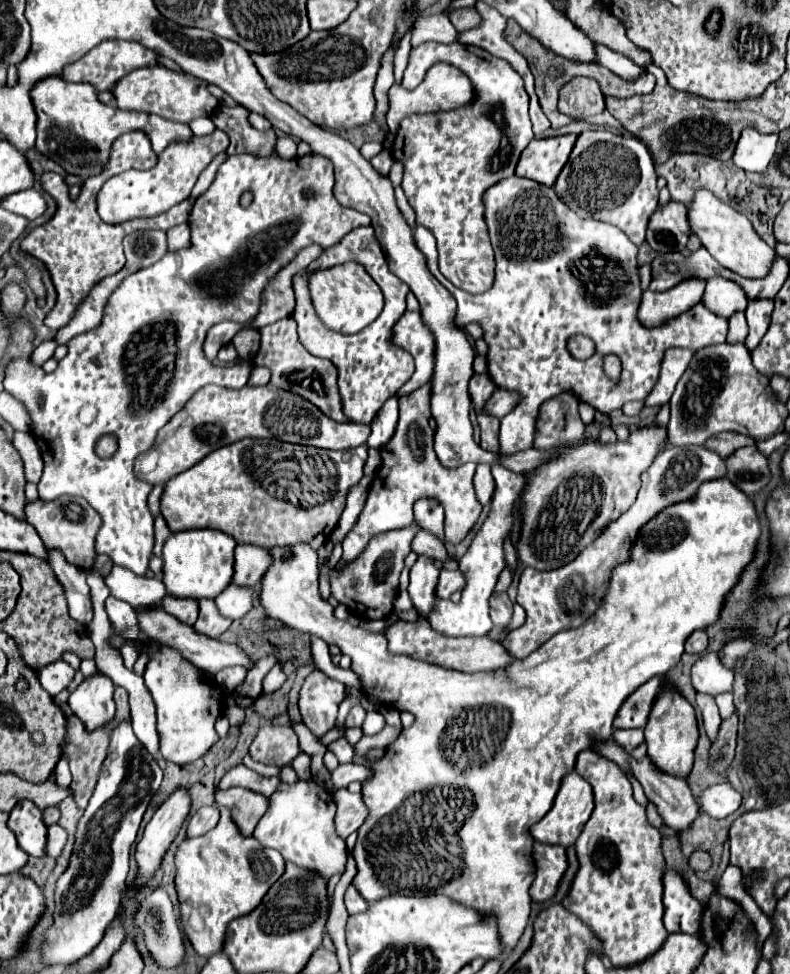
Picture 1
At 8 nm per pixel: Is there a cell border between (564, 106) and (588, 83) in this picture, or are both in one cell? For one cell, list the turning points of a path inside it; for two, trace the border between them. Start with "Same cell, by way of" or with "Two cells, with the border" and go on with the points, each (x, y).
Same cell, by way of (573, 111)

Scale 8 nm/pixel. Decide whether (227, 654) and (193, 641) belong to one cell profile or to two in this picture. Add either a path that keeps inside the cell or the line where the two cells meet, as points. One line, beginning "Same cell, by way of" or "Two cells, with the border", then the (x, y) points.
Same cell, by way of (210, 655)

